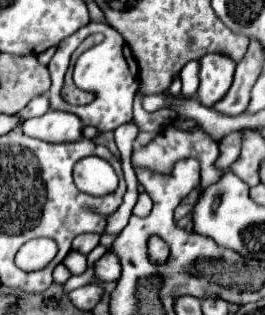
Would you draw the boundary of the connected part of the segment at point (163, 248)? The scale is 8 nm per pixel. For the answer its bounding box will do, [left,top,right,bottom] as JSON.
[150,236,168,264]

